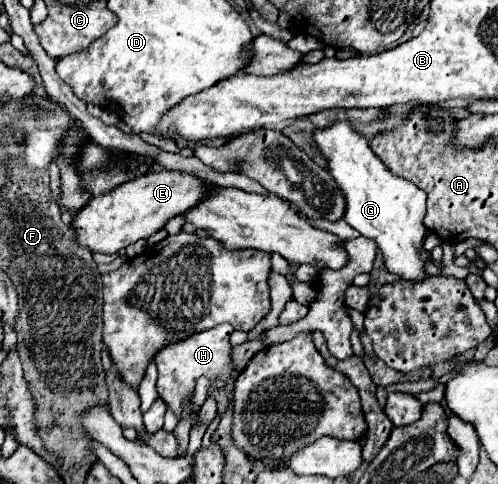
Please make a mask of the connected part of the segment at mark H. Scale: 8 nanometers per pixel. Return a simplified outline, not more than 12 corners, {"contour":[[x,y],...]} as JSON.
{"contour":[[219,324],[173,342],[153,358],[157,392],[181,418],[195,380],[211,380],[217,414],[233,374],[229,334]]}

